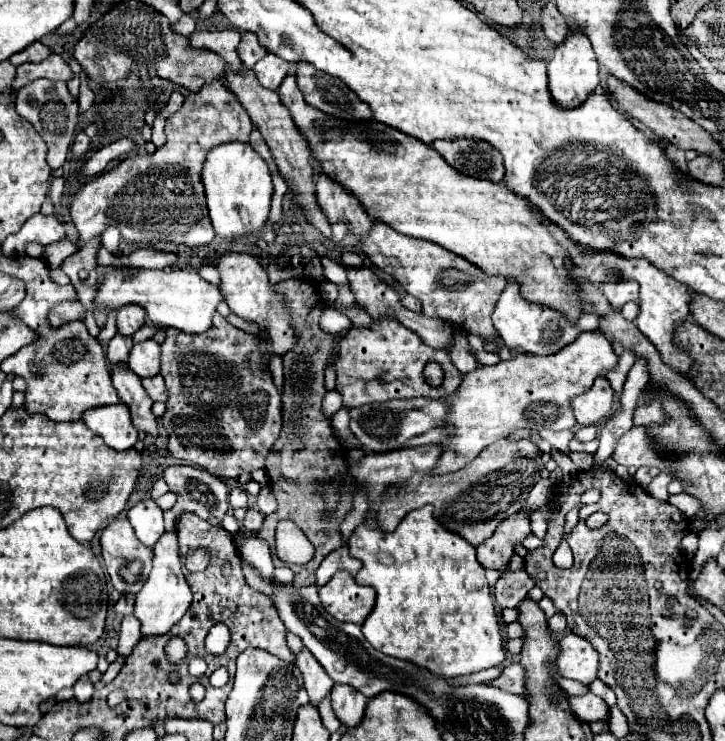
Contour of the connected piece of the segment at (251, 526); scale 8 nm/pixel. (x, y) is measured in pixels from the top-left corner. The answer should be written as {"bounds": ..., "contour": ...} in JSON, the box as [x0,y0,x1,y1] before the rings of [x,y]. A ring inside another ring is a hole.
{"bounds":[244,507,264,533],"contour":[[[248,507],[248,509],[246,509],[246,517],[244,517],[244,521],[246,521],[246,531],[258,533],[258,531],[262,529],[264,515],[262,515],[258,509],[254,509],[254,507]]]}

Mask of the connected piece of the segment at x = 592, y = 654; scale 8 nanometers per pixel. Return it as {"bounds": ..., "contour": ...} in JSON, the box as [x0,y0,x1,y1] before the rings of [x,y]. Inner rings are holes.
{"bounds":[556,633,598,685],"contour":[[[568,633],[560,639],[556,669],[566,679],[590,685],[598,673],[598,653],[584,637]]]}

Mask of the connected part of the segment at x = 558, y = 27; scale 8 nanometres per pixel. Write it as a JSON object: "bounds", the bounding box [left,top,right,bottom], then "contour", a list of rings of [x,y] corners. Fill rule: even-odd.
{"bounds":[542,1,570,45],"contour":[[[550,1],[544,9],[542,9],[542,23],[544,23],[544,33],[546,33],[546,37],[554,43],[554,45],[560,45],[564,39],[566,39],[566,35],[570,33],[570,25],[568,25],[568,21],[560,15],[560,11],[556,9],[556,5],[554,5],[554,1]]]}

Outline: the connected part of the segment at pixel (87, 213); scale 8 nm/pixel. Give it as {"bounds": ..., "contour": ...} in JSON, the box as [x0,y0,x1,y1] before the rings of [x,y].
{"bounds":[70,81,252,247],"contour":[[[214,81],[206,85],[206,89],[198,93],[198,97],[190,93],[184,99],[182,109],[166,119],[168,141],[162,149],[156,149],[154,153],[144,153],[144,155],[130,155],[114,171],[88,181],[80,191],[76,191],[70,203],[70,217],[80,233],[80,239],[88,241],[94,235],[102,233],[106,227],[114,225],[120,229],[122,237],[130,243],[144,243],[144,241],[154,241],[154,239],[168,239],[172,243],[182,243],[188,247],[210,243],[216,233],[208,221],[206,195],[204,195],[202,179],[200,179],[202,161],[206,159],[206,153],[214,145],[222,145],[226,141],[248,141],[250,131],[252,131],[252,121],[246,109],[242,109],[240,101],[234,97],[230,89],[222,85],[222,81]]]}

